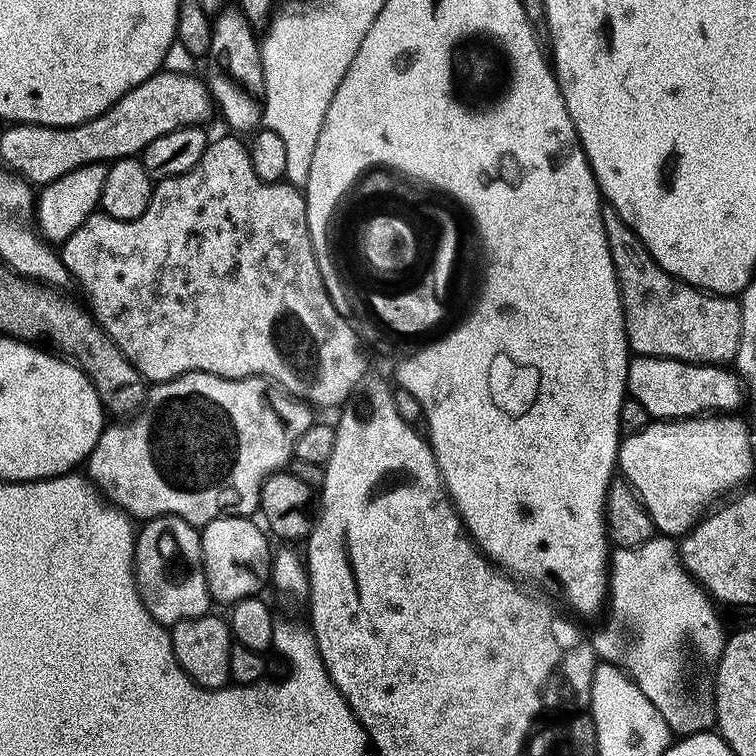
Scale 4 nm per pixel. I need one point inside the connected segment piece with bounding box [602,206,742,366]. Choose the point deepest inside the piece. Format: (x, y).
(664, 316)

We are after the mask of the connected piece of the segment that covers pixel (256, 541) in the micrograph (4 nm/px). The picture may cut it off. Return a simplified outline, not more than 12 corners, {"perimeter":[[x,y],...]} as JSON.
{"perimeter":[[251,517],[201,527],[208,592],[236,604],[261,593],[272,546]]}

